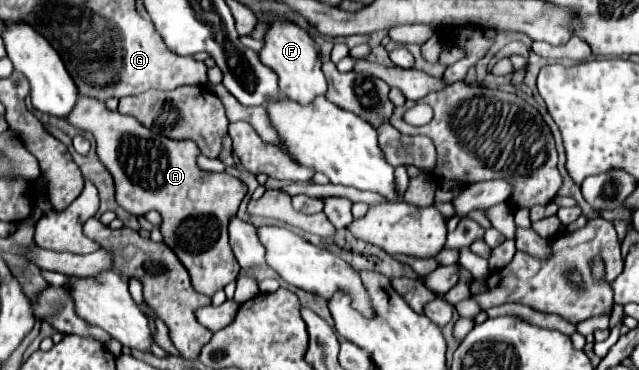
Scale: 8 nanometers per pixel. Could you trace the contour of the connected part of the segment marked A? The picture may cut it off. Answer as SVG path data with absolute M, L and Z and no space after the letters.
M79 97L69 121L95 135L99 159L115 179L117 205L133 215L157 211L163 217L163 239L189 271L195 291L213 297L227 283L237 279L241 267L229 247L227 225L247 195L245 183L227 173L199 169L195 163L199 147L191 143L191 139L167 139L143 127L133 117L109 111L105 103L97 99Z

